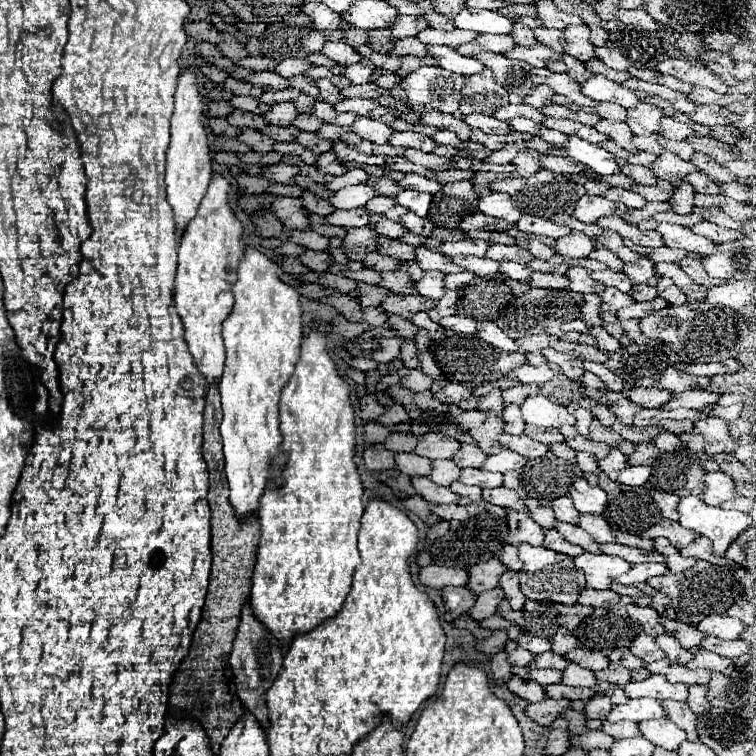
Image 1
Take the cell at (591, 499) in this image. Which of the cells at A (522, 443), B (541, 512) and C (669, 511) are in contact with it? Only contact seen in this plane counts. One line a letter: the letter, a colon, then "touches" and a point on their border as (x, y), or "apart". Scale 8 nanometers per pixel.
A: apart
B: apart
C: apart

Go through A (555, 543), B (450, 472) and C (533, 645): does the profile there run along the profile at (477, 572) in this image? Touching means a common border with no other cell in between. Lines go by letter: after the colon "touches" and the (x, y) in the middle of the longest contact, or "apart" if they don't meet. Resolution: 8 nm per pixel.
A: apart
B: apart
C: apart

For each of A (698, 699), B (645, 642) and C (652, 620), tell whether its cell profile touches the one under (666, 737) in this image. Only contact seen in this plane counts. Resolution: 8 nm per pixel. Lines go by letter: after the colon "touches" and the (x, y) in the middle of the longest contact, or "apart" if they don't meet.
A: apart
B: apart
C: apart

